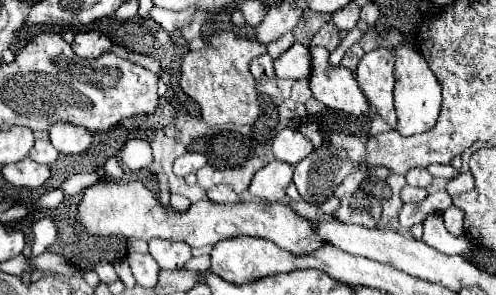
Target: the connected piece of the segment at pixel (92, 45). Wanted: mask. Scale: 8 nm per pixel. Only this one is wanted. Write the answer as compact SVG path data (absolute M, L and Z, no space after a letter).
M83 31L83 33L75 35L71 47L79 57L97 59L111 49L111 41L107 35L103 35L99 31Z

